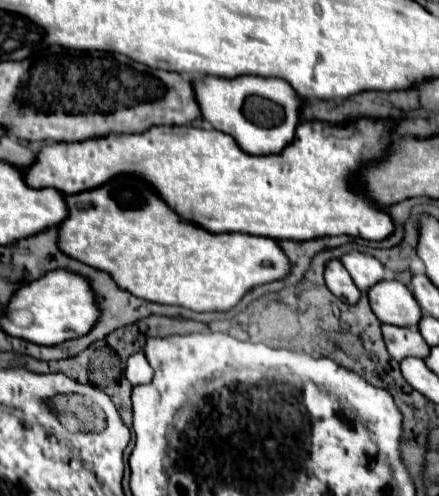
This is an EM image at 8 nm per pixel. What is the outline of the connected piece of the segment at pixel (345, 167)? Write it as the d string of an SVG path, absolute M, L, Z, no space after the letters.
M305 120L297 126L295 138L279 154L269 156L249 156L241 146L219 130L203 130L195 126L155 126L143 134L127 136L105 136L85 140L81 144L53 144L41 148L37 154L37 164L33 164L25 178L33 188L57 188L63 194L83 192L105 184L109 178L125 172L143 176L149 184L161 192L163 200L179 212L181 216L195 220L209 232L245 232L255 236L267 236L275 240L311 240L321 236L359 236L363 240L385 240L393 234L395 222L391 214L383 208L377 208L353 192L349 184L353 172L369 160L381 160L389 152L393 134L393 124L389 120L349 120L349 124L329 124L323 120Z

